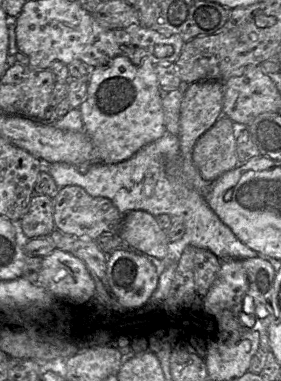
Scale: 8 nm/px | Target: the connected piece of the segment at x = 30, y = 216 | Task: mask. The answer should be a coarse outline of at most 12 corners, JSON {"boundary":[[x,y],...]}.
{"boundary":[[33,194],[19,222],[28,239],[55,229],[53,199]]}

